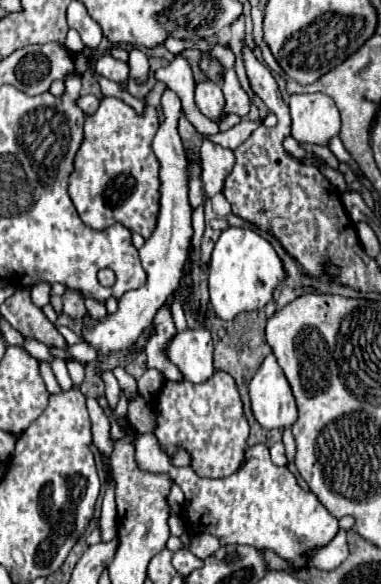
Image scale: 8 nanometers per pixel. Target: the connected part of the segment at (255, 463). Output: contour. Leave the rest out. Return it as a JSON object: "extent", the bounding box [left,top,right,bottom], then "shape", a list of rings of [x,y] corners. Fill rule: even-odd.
{"extent":[135,433,339,567],"shape":[[[153,433],[141,435],[141,441],[137,441],[135,457],[141,469],[153,471],[153,473],[169,473],[169,477],[173,477],[173,481],[181,487],[181,491],[185,493],[183,519],[185,519],[187,531],[193,535],[211,533],[221,541],[221,545],[237,543],[237,545],[253,545],[259,549],[271,549],[279,557],[293,561],[293,565],[303,567],[305,557],[301,557],[301,553],[309,553],[309,549],[315,549],[317,545],[327,545],[339,531],[337,519],[321,505],[321,501],[311,491],[305,491],[287,467],[273,465],[267,445],[249,447],[245,451],[245,463],[233,475],[223,479],[203,479],[191,467],[181,467],[181,469],[173,467],[169,463],[169,457],[165,455],[165,449],[161,447],[159,439]]]}

